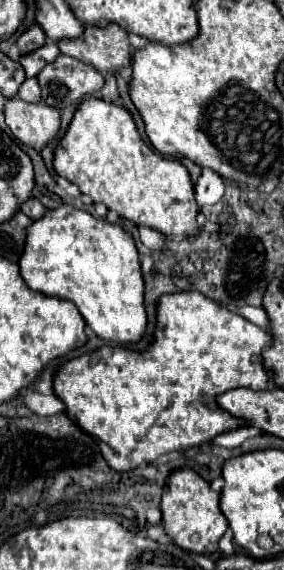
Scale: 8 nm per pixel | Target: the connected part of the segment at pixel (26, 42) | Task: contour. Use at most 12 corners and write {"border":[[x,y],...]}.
{"border":[[38,25],[30,27],[18,39],[20,55],[28,55],[46,43]]}

